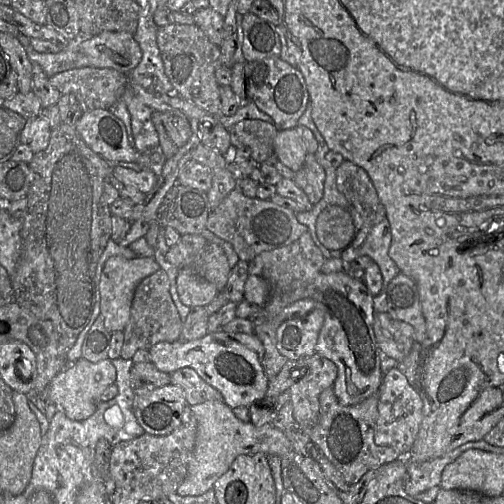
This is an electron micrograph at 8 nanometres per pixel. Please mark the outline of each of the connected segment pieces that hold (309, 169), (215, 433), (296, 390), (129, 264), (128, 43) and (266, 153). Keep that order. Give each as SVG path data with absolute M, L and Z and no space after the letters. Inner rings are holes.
M307 153L302 167L296 171L293 180L305 192L311 204L314 205L321 200L324 192L325 170L317 162L314 154Z
M224 400L206 401L192 405L190 408L197 421L197 433L188 462L187 475L176 490L180 496L200 496L212 489L215 482L239 455L261 452L281 457L293 450L284 431L275 428L270 423L255 426L250 421L239 420Z
M318 353L296 362L296 367L305 367L306 373L289 387L288 394L296 424L300 428L309 428L318 421L319 396L325 389L333 387L337 367Z
M112 256L105 262L99 279L100 315L109 332L122 331L130 318L135 289L147 276L160 269L158 263L150 257L125 259Z
M105 31L81 43L75 68L111 68L130 73L141 58L142 51L133 34Z
M244 119L227 130L230 144L236 148L249 148L250 160L254 164L270 162L274 165L278 161L274 151L274 138L278 128L274 123L258 119Z

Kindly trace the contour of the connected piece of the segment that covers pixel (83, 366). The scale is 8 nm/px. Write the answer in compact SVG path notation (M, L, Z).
M80 358L49 382L46 386L46 400L53 402L69 419L83 421L96 411L102 393L115 382L116 368L109 358L96 363Z

